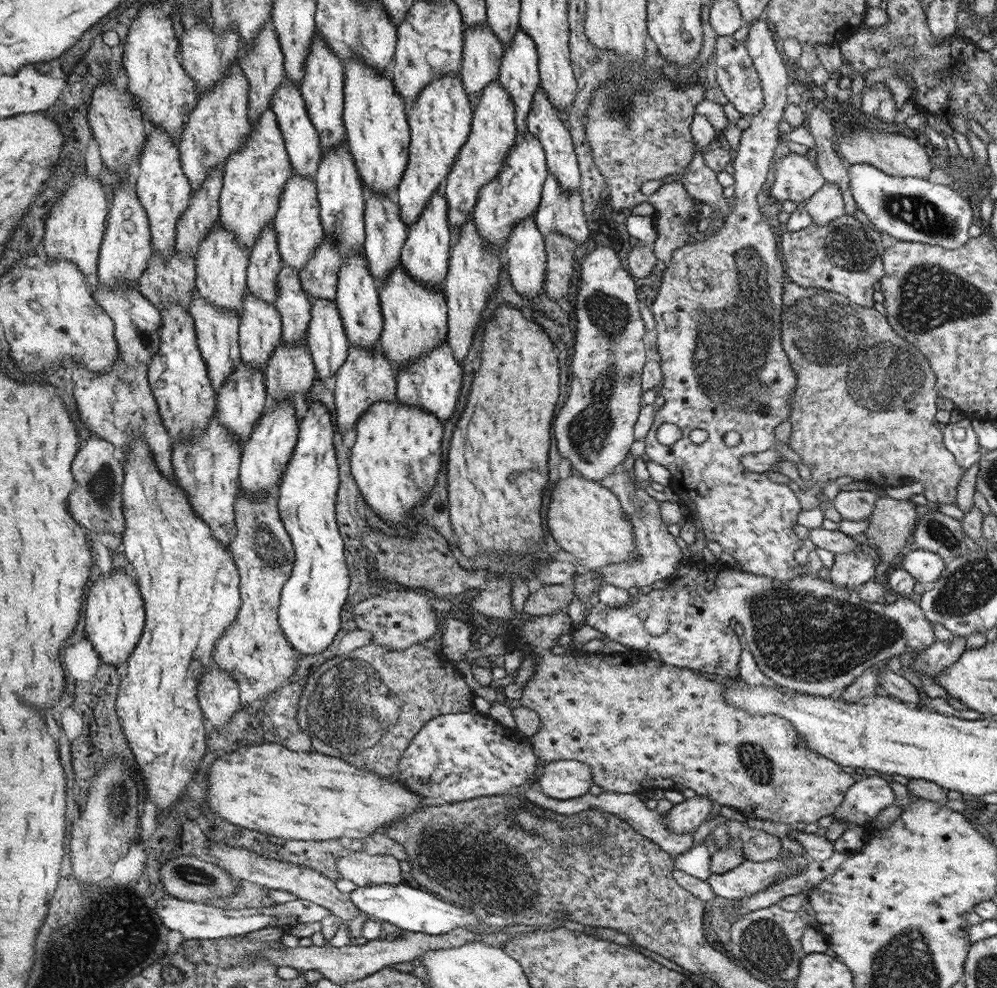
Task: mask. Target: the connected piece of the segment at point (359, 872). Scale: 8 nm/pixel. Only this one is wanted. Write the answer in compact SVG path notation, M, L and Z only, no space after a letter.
M347 852L337 858L337 874L351 880L357 888L369 884L401 884L399 860L395 856L369 856L365 852Z

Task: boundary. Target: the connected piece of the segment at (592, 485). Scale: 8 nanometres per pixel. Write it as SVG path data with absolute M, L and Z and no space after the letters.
M575 470L571 476L565 476L557 482L547 510L547 526L557 546L569 552L583 572L597 572L609 564L631 562L637 556L633 526L625 520L619 498L609 488L579 476Z

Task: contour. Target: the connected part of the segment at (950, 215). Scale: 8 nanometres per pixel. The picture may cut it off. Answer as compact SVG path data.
M849 166L849 192L857 208L883 234L903 242L921 242L945 250L957 250L969 240L969 226L977 224L977 210L951 186L923 182L919 178L891 178L875 166Z

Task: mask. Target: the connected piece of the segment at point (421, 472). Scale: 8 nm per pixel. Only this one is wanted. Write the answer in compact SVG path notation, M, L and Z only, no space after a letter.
M375 402L357 422L351 474L367 506L391 528L405 526L417 504L429 496L441 466L441 422L435 414L403 402Z

